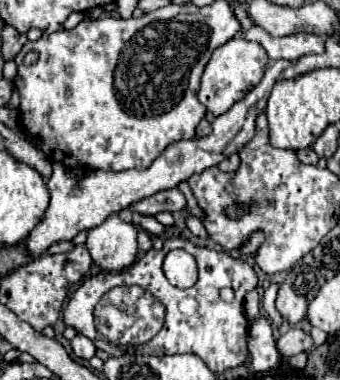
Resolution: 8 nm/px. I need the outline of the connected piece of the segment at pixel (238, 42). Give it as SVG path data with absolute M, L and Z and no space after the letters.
M234 36L232 40L228 40L224 46L220 46L212 54L212 60L208 62L208 66L202 74L202 84L200 84L200 90L198 90L200 102L214 116L228 112L234 102L242 100L262 80L268 64L270 64L270 58L258 42L248 42L242 36Z

